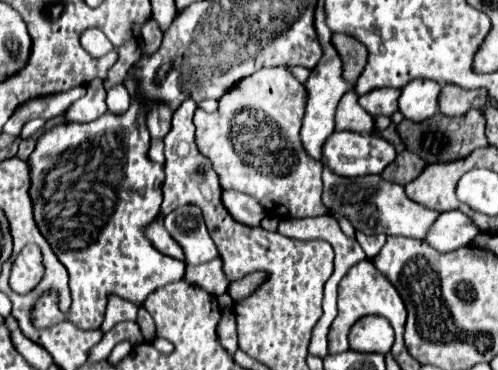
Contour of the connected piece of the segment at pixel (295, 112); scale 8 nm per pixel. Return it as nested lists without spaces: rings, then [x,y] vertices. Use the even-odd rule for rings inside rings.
[[[288,66],[266,68],[254,72],[252,76],[242,78],[236,82],[220,100],[214,112],[196,110],[194,124],[196,124],[196,144],[200,152],[208,156],[220,176],[220,184],[224,190],[240,190],[244,194],[254,196],[268,216],[278,218],[308,218],[308,216],[324,216],[328,208],[322,202],[322,162],[310,158],[300,144],[300,128],[304,118],[306,106],[306,90],[300,84]]]

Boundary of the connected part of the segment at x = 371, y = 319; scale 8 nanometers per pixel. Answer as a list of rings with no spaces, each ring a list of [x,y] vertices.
[[[366,316],[350,330],[350,348],[356,352],[390,352],[394,330],[382,316]]]

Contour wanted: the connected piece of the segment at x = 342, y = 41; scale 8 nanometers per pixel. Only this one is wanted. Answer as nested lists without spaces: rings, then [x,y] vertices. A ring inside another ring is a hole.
[[[334,34],[334,44],[344,60],[344,78],[356,82],[368,60],[366,46],[348,34]]]

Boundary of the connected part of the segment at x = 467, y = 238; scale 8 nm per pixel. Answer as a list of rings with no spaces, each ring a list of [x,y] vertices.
[[[460,210],[442,212],[440,220],[436,220],[432,232],[428,232],[426,242],[440,252],[450,252],[460,246],[468,246],[482,230]]]

